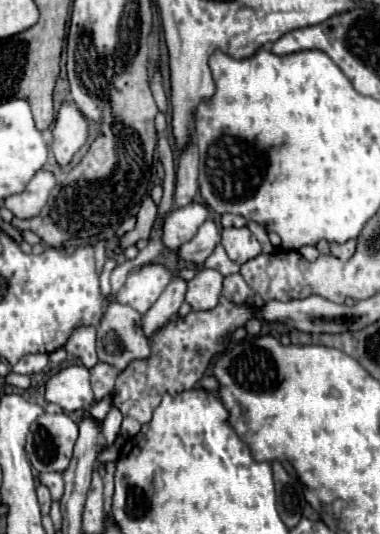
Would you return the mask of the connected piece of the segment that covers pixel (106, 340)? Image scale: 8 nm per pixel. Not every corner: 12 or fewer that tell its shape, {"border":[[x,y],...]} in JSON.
{"border":[[112,302],[98,358],[118,370],[150,356],[142,314]]}

